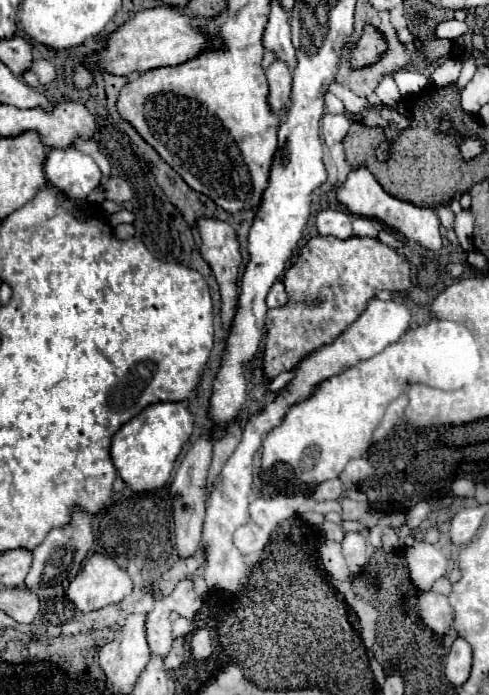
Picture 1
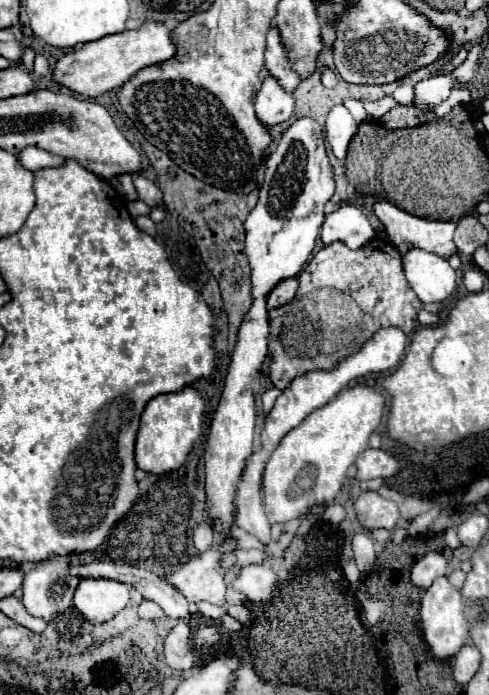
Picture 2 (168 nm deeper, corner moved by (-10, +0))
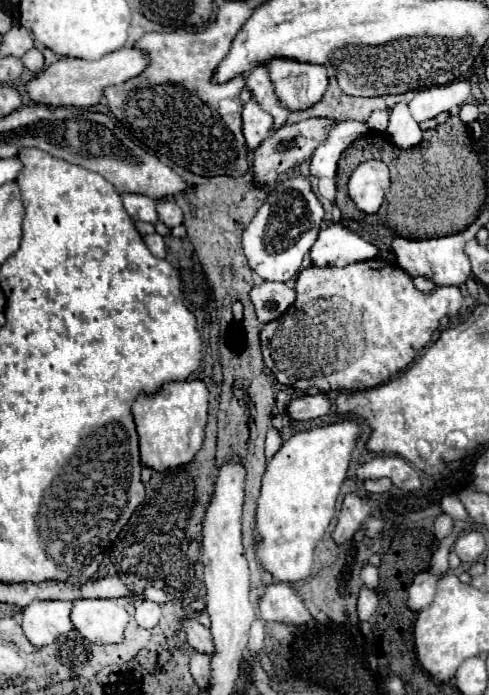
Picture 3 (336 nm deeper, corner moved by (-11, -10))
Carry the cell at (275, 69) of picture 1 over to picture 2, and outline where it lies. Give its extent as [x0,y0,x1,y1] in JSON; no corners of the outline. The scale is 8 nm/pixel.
[255,77,295,127]

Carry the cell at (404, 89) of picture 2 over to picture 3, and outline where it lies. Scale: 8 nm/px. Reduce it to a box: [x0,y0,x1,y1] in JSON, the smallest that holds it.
[386,103,424,149]

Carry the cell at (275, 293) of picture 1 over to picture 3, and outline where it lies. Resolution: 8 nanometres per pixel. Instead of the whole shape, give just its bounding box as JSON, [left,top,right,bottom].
[250,281,296,323]

